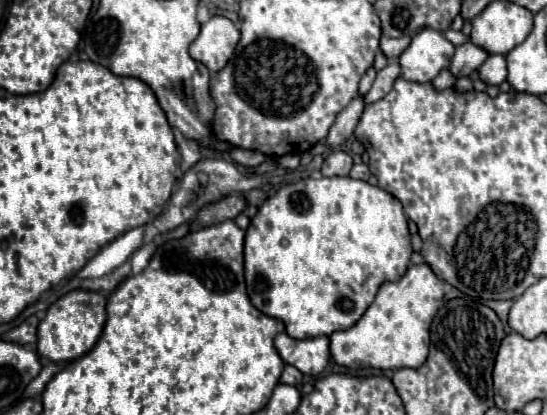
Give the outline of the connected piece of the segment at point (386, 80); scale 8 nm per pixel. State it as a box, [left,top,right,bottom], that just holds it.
[365,59,401,99]

